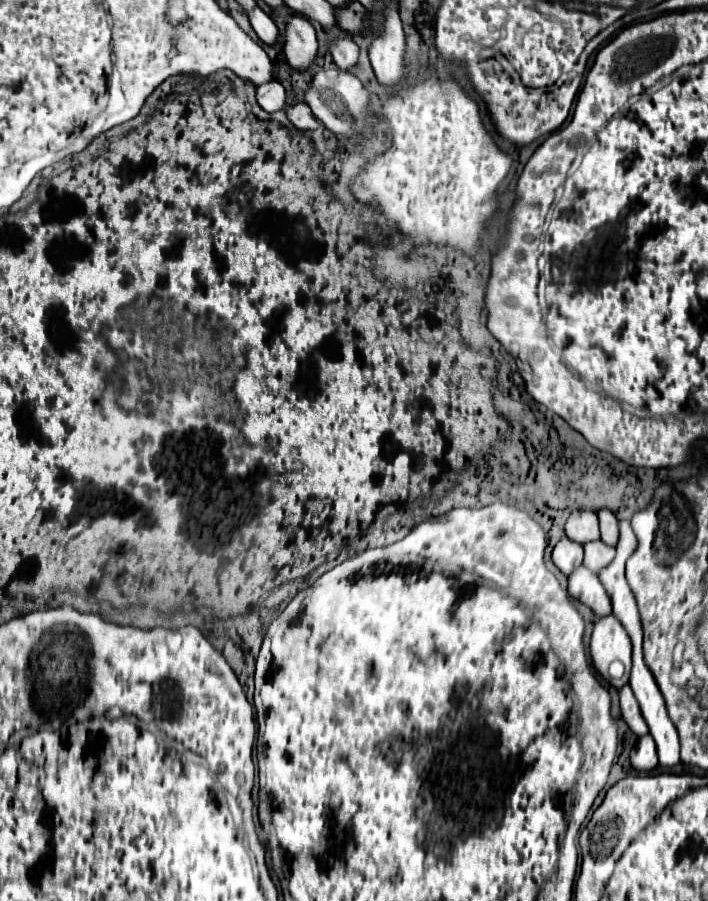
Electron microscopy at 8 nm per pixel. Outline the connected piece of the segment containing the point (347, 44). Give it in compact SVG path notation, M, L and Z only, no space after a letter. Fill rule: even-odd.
M336 34L336 40L330 44L330 50L332 50L334 62L340 70L350 70L358 64L360 50L358 50L358 46L354 44L354 40L350 36Z

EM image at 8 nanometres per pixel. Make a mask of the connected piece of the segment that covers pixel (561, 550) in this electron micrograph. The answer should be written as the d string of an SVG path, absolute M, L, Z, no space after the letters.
M562 538L554 546L552 562L556 564L556 568L564 576L570 576L582 564L582 546L576 544L576 542L572 542L572 540L568 540L568 538Z

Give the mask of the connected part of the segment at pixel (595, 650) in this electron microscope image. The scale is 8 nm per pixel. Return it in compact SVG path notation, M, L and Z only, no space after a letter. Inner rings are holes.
M612 614L596 620L590 638L590 656L597 673L610 685L622 688L628 684L632 667L632 644L626 630Z

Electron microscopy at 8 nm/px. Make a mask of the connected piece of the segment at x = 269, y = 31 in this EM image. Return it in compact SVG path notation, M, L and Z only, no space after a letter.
M258 8L258 10L250 12L248 18L250 18L250 24L252 24L252 28L256 30L258 38L260 38L264 44L268 44L268 46L278 44L278 40L280 40L280 32L278 32L276 24L272 22L272 18L270 18L268 14L264 14L264 12Z

